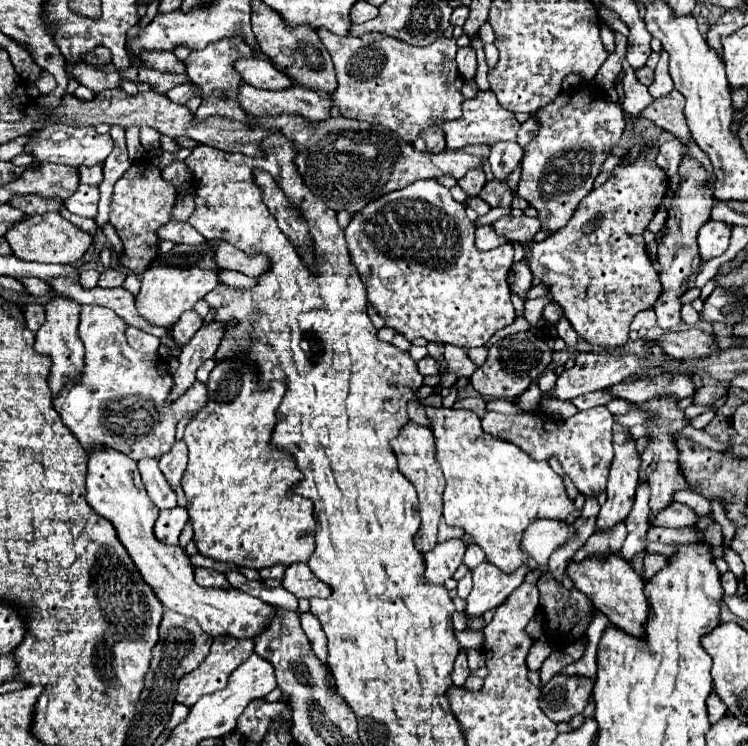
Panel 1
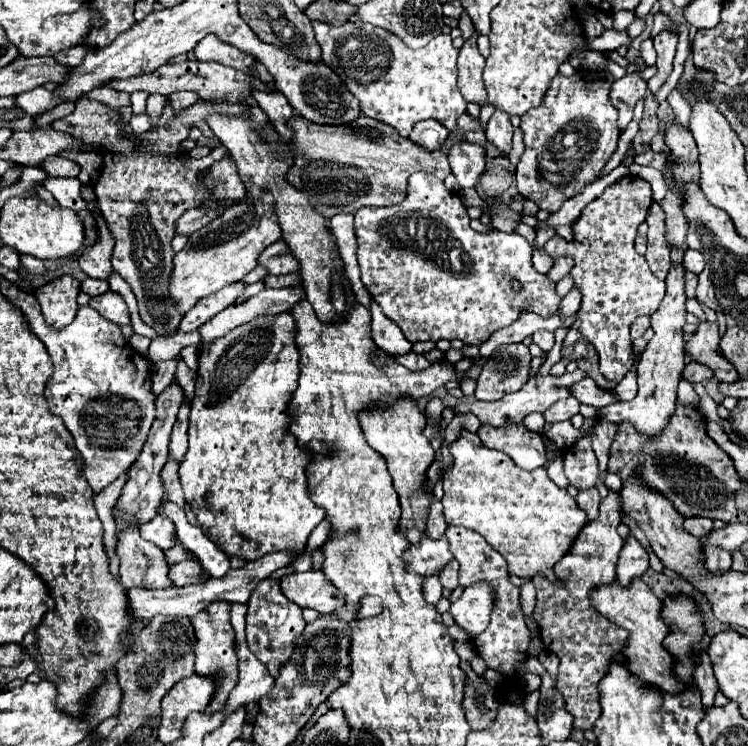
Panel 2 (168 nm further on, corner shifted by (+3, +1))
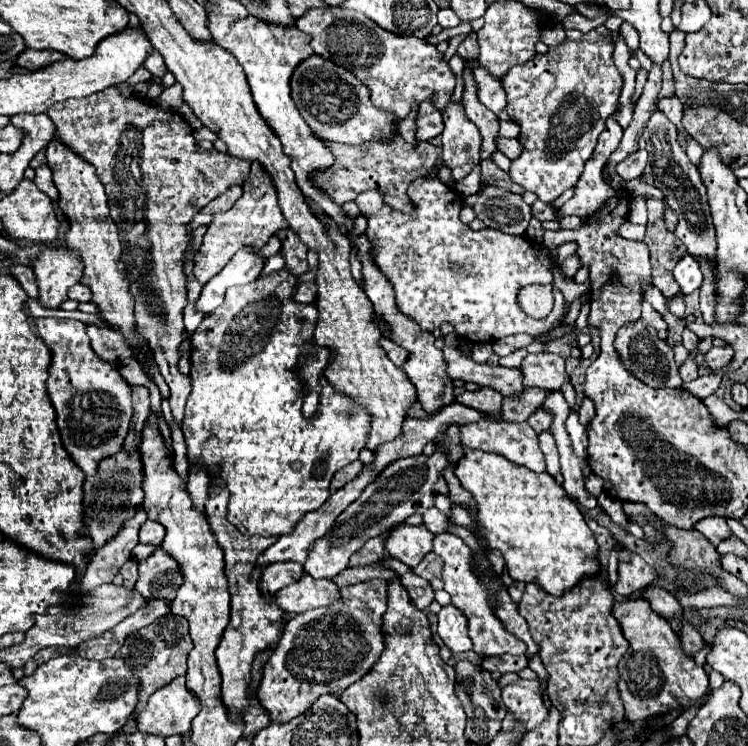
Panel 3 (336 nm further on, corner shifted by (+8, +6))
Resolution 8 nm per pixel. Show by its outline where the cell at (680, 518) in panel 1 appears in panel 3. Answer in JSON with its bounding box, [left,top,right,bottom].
[694,517,732,547]

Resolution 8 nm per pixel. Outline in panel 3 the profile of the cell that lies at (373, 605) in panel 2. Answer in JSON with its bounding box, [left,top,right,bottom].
[258,579,388,723]

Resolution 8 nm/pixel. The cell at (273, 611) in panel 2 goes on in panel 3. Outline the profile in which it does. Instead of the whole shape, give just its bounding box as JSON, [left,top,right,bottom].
[260,561,304,597]

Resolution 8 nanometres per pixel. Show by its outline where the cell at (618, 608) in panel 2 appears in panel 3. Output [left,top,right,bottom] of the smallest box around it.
[614,599,710,721]

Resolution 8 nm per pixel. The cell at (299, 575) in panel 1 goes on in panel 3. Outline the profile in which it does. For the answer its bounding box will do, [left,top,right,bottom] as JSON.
[276,573,340,615]

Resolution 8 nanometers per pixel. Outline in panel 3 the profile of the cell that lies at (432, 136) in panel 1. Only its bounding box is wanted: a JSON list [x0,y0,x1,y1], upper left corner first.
[416,101,444,141]

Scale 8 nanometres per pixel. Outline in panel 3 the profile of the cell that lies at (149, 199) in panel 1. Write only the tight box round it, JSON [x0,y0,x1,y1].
[48,87,250,421]

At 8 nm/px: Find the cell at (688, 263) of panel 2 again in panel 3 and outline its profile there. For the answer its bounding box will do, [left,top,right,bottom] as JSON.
[674,255,702,295]

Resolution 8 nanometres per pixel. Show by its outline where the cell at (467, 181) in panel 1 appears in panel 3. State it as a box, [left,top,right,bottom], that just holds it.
[442,101,482,181]

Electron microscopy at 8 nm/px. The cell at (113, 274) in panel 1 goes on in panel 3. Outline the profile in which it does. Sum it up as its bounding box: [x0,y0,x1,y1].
[68,283,90,303]

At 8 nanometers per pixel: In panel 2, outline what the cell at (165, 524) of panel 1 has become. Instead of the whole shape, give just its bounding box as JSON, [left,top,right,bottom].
[141,516,177,550]

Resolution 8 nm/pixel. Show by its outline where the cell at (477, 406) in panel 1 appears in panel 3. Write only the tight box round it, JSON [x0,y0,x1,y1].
[304,425,464,579]

